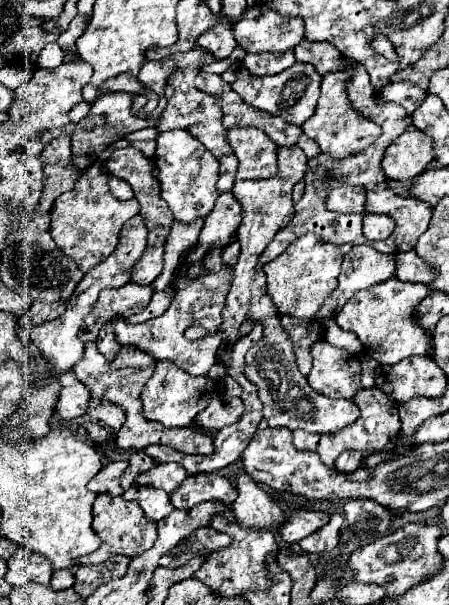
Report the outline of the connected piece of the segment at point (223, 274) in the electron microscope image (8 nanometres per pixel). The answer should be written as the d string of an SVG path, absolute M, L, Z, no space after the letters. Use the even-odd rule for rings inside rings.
M224 192L218 196L214 210L204 220L202 232L198 236L198 244L188 252L170 286L172 292L176 292L176 298L172 298L172 304L166 308L162 316L146 320L142 324L128 324L124 316L116 316L116 320L112 320L110 324L120 344L132 344L154 356L154 360L158 362L160 360L174 362L192 376L206 374L212 368L212 364L216 364L218 348L224 340L224 336L220 336L218 330L222 320L220 312L224 308L224 300L228 296L228 284L232 280L232 266L222 262L222 252L232 242L232 236L236 234L242 216L244 216L244 208L232 196L232 192ZM188 326L204 326L208 334L198 340L186 340L184 330Z

